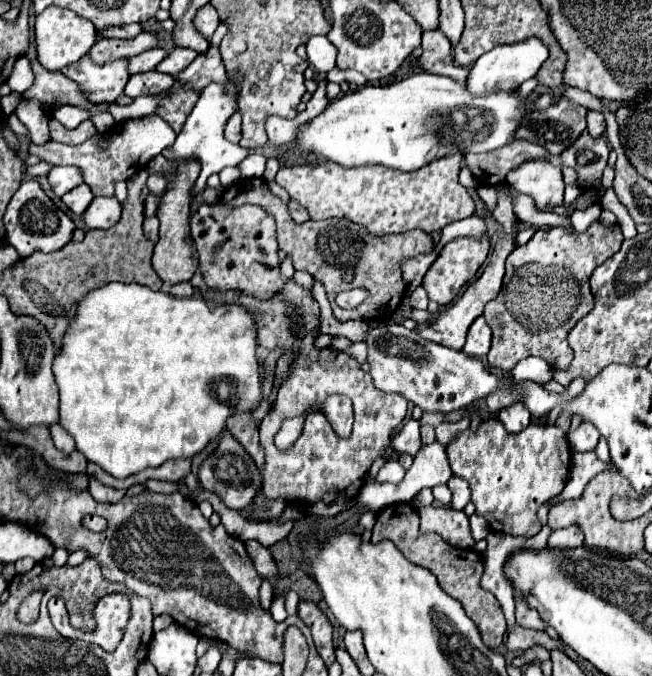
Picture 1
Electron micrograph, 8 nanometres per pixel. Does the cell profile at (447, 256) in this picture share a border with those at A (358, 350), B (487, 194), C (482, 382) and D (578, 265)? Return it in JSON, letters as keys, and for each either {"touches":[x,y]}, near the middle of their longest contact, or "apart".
{"A":"apart","B":"apart","C":"apart","D":"apart"}

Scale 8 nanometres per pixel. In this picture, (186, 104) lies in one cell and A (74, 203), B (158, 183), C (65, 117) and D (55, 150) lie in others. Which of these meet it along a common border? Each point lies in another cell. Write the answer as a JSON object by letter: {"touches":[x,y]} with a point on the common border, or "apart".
{"A":"apart","B":"apart","C":"apart","D":{"touches":[166,122]}}

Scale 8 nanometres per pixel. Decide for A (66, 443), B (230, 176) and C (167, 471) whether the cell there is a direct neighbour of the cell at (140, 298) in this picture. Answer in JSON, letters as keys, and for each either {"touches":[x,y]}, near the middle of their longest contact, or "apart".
{"A":{"touches":[68,433]},"B":"apart","C":{"touches":[140,470]}}

